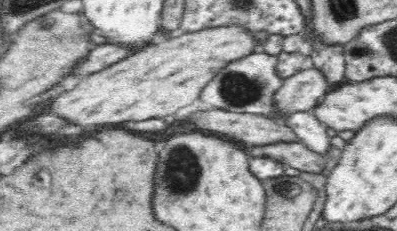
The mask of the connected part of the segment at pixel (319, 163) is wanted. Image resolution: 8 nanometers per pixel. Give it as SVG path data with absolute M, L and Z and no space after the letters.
M300 141L293 143L273 143L263 147L249 147L257 156L270 157L285 167L293 167L307 173L321 173L326 165L326 159L319 153L311 151Z

